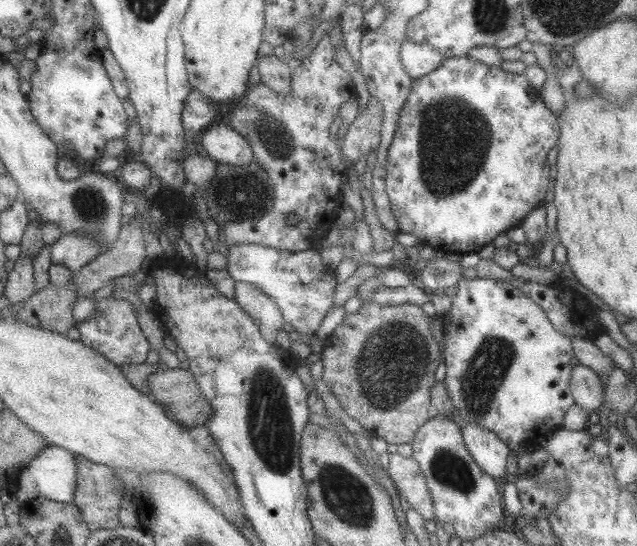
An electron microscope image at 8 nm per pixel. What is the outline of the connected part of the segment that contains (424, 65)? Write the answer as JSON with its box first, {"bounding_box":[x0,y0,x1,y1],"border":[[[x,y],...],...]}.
{"bounding_box":[401,40,445,79],"border":[[[407,40],[401,47],[401,62],[403,62],[407,74],[414,79],[433,72],[441,65],[443,59],[445,56],[431,44]]]}

